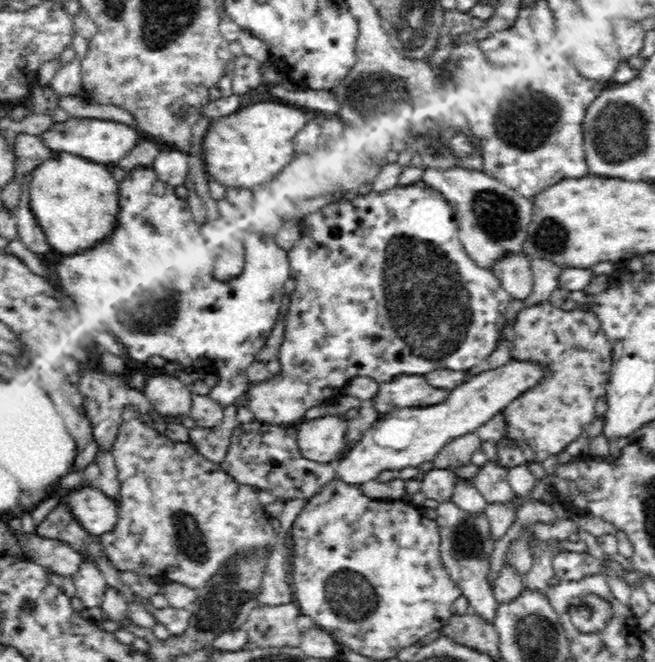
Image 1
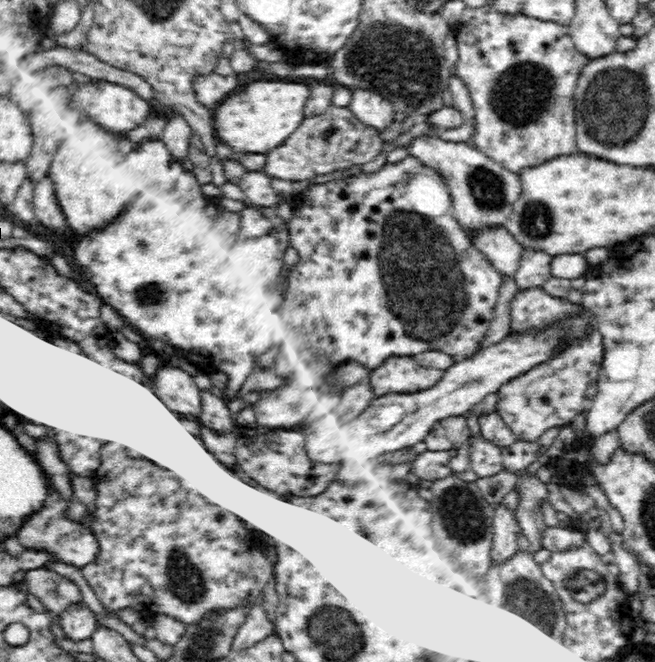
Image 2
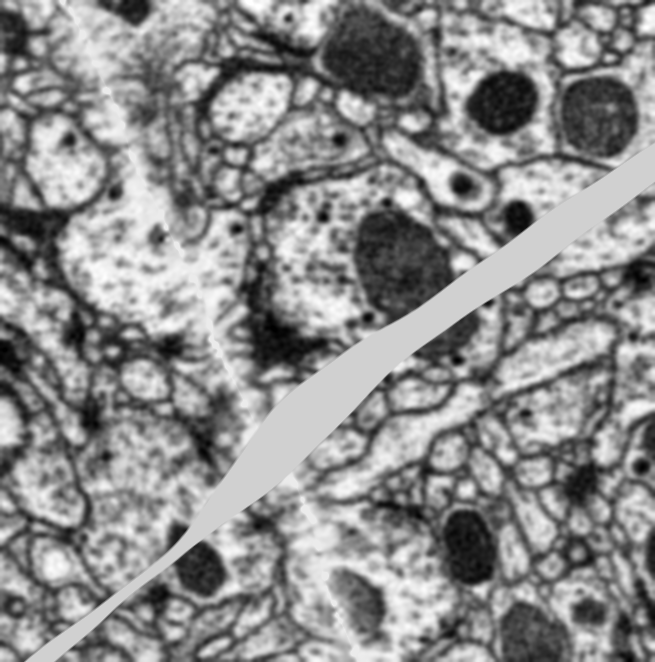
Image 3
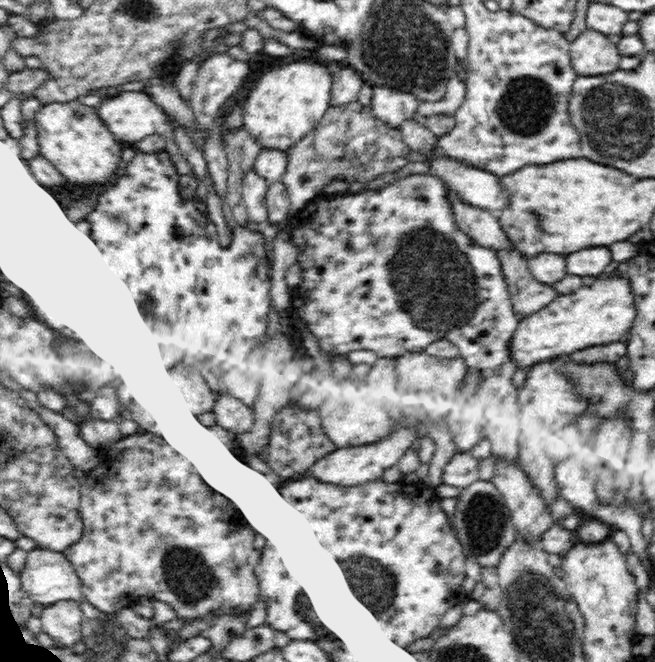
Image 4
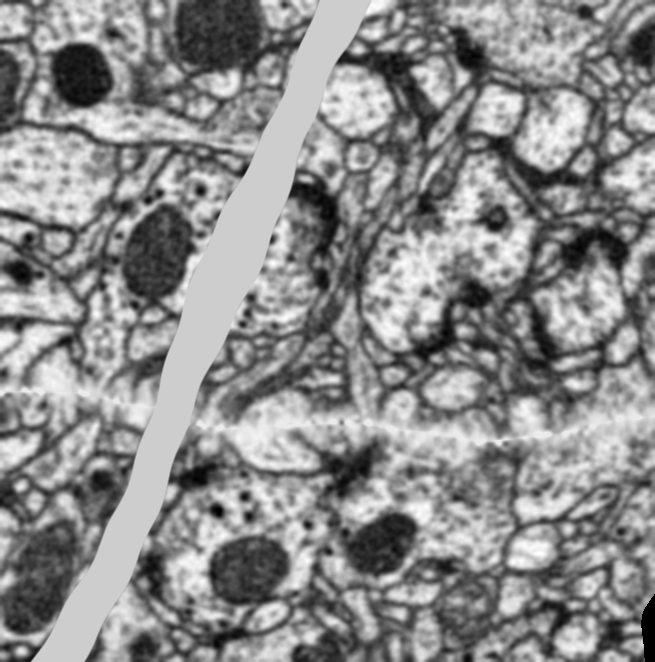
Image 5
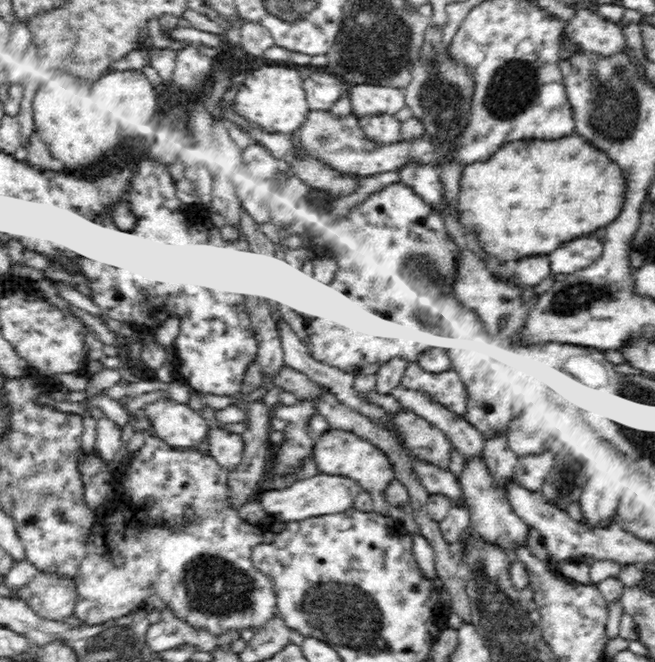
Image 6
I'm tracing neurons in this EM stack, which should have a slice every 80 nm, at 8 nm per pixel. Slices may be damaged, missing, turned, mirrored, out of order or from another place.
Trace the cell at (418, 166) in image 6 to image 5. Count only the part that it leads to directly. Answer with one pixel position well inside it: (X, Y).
(131, 185)

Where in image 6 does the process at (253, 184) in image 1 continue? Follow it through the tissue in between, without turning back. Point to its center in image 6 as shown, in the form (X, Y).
(274, 98)

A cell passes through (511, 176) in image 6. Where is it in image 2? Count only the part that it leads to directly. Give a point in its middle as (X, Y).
(571, 204)

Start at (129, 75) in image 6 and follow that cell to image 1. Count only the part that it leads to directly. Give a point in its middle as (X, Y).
(103, 141)

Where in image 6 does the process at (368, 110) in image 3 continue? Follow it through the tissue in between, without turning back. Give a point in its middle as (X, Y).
(368, 98)

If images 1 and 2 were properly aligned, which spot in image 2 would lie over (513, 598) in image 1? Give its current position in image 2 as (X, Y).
(509, 573)

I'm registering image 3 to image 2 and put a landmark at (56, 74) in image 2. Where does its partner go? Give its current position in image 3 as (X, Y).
(44, 100)

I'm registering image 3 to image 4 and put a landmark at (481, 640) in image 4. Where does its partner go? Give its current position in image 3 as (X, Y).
(472, 661)

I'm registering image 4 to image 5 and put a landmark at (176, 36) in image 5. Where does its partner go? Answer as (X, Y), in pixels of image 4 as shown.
(443, 54)

